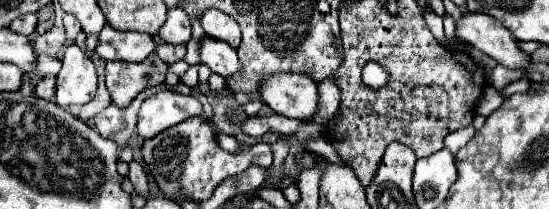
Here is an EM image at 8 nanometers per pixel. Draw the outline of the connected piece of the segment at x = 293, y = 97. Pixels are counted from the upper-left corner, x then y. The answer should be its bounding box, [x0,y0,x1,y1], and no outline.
[261,74,319,120]

